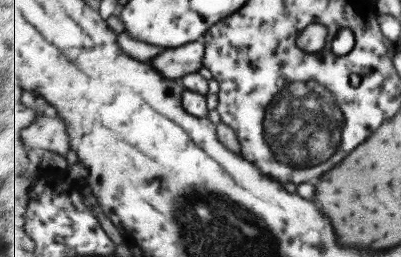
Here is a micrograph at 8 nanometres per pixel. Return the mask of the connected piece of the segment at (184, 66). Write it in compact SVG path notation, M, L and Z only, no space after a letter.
M202 40L186 43L182 47L164 49L152 61L160 73L174 80L180 80L189 73L202 69L205 58L205 42Z

